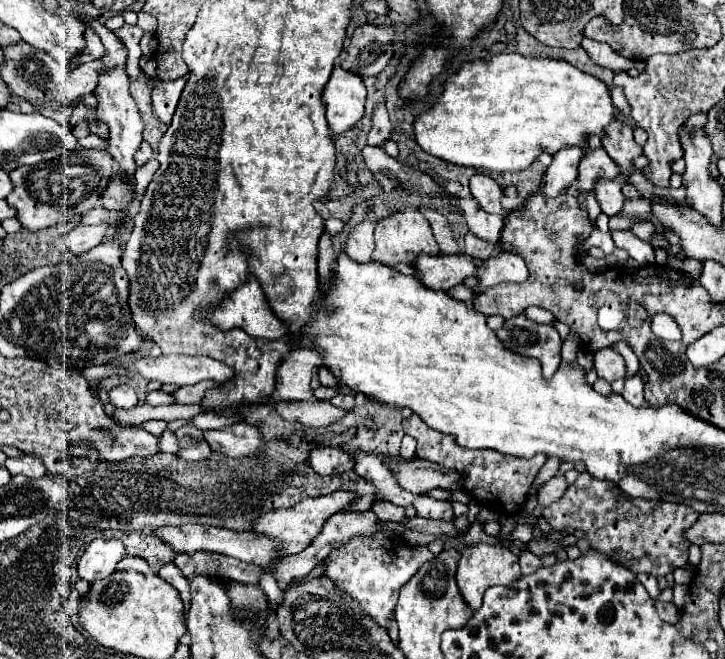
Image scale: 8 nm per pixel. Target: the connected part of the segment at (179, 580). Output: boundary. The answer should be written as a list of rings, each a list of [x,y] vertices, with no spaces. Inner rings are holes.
[[[168,562],[168,564],[162,564],[160,568],[158,568],[158,574],[168,582],[168,584],[172,584],[178,592],[180,592],[180,596],[182,596],[182,602],[184,602],[184,608],[188,610],[188,602],[190,602],[190,586],[188,586],[188,580],[182,576],[182,572],[172,564],[172,562]]]

